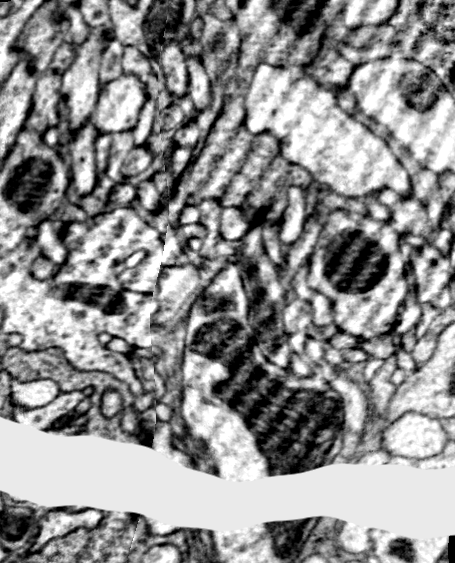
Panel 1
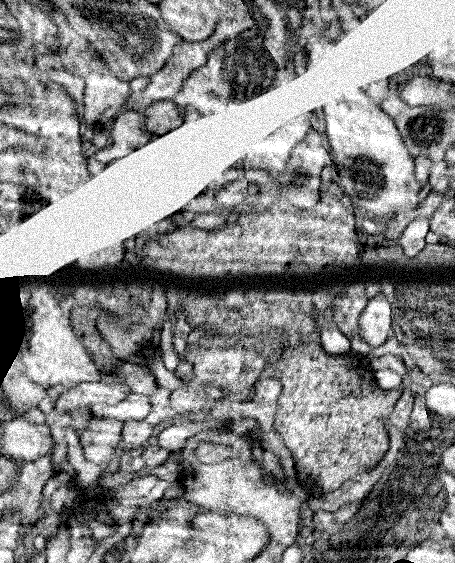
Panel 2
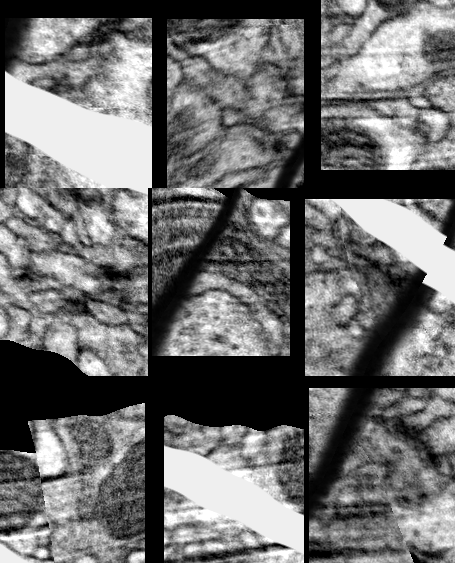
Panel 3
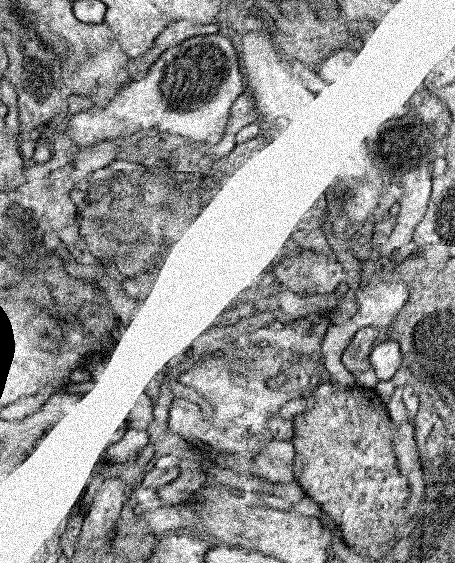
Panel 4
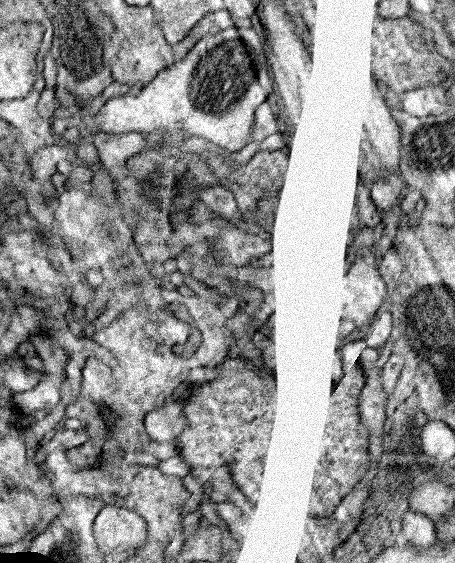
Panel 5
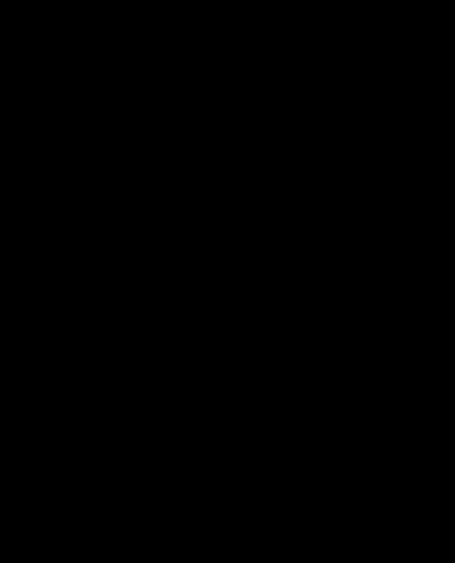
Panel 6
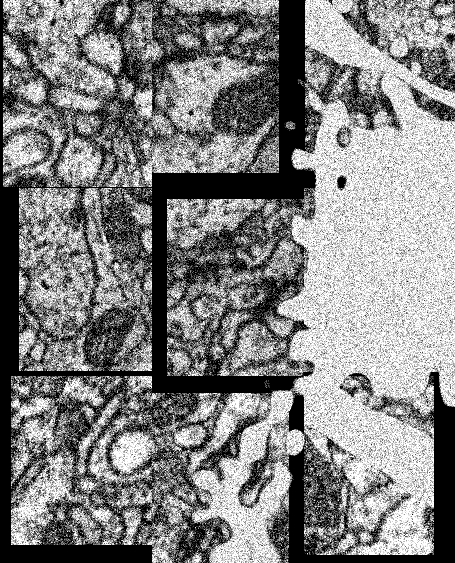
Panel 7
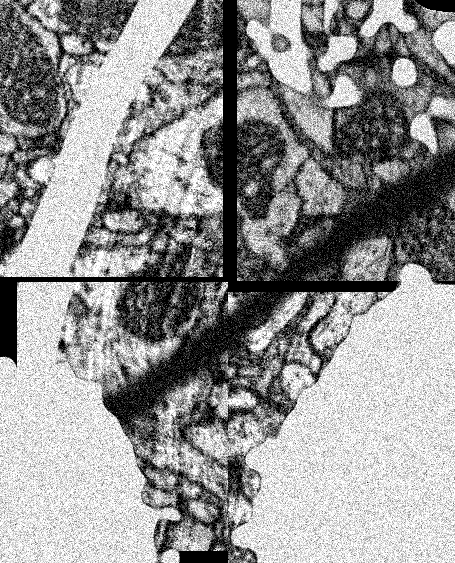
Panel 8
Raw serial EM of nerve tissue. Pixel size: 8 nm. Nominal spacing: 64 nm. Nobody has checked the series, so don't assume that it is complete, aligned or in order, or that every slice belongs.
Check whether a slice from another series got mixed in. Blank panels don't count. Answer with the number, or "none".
1

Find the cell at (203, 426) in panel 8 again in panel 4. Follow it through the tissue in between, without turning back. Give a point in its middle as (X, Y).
(269, 470)

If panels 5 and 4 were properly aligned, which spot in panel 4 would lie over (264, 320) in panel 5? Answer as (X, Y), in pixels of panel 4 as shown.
(350, 339)

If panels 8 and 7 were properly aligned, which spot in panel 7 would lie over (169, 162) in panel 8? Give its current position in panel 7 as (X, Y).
(407, 537)

